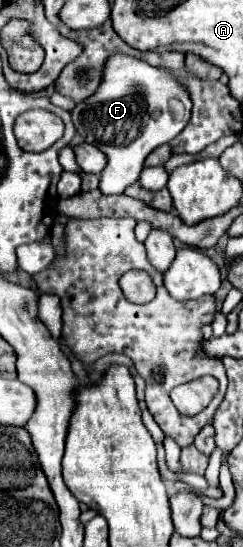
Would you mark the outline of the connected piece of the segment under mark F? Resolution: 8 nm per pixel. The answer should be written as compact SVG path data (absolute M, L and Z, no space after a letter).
M126 54L110 56L98 92L72 110L76 132L86 142L98 146L108 158L108 164L100 174L100 192L122 194L126 186L136 182L146 156L154 148L174 140L190 122L190 114L192 104L188 88L178 84L176 76L170 76L166 68L154 68L144 60Z

